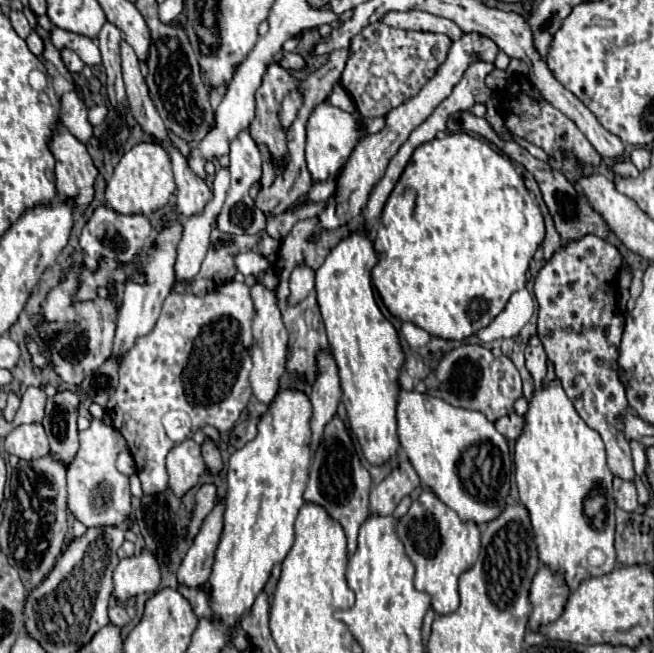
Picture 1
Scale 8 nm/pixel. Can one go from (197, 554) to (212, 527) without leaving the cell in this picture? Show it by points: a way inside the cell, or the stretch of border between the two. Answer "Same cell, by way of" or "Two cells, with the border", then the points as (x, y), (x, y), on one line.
Same cell, by way of (204, 539)

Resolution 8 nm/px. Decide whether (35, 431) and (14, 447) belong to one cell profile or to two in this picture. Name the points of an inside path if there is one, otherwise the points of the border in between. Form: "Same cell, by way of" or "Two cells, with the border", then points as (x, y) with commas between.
Same cell, by way of (20, 452)

